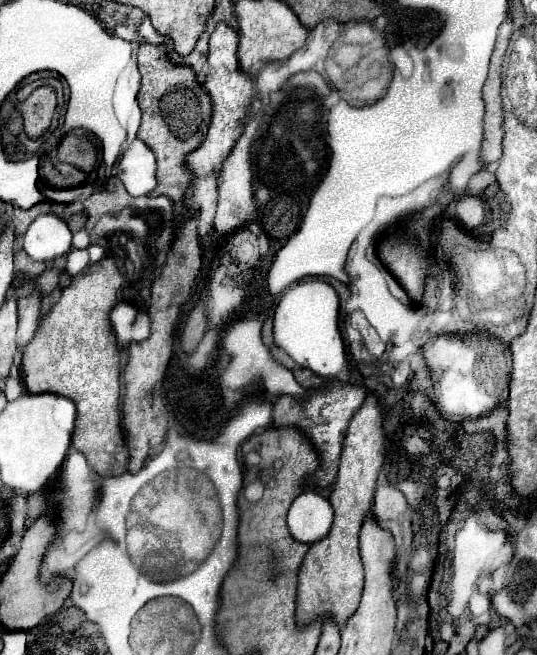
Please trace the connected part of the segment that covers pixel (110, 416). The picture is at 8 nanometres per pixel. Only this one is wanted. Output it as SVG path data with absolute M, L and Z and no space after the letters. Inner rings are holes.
M111 256L101 258L95 264L89 264L83 272L71 278L71 284L63 288L59 302L43 316L33 340L23 350L23 374L25 386L31 394L55 392L59 396L71 398L77 406L77 420L75 432L71 438L71 446L85 454L89 466L99 476L115 476L123 474L129 464L129 446L125 444L125 436L119 420L119 374L121 374L121 358L119 358L119 344L115 332L111 330L109 314L117 304L117 288L123 282L123 276Z

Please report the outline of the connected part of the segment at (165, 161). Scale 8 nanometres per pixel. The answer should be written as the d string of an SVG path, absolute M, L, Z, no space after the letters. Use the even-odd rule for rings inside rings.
M141 44L139 46L139 70L141 70L141 90L139 108L143 112L137 138L143 140L157 158L157 188L151 196L167 196L173 202L173 218L183 214L183 202L187 190L193 182L193 172L187 168L187 156L191 150L199 148L207 136L207 124L211 120L211 98L197 82L193 68L177 66L167 56L163 44Z

